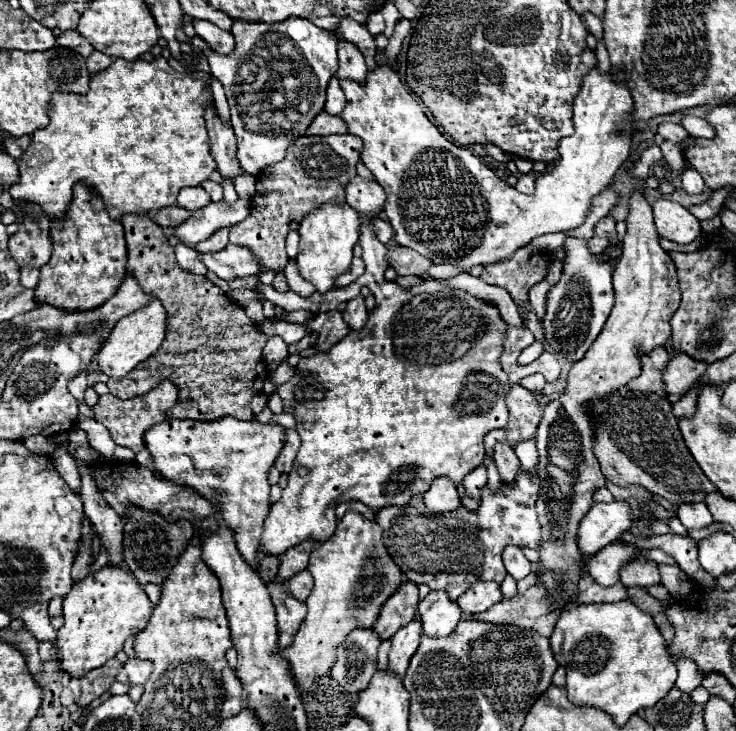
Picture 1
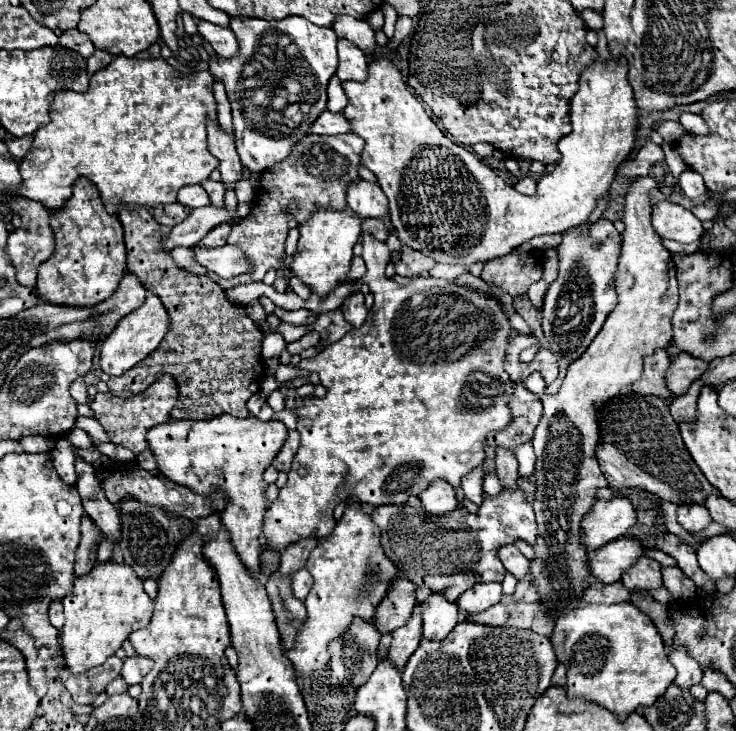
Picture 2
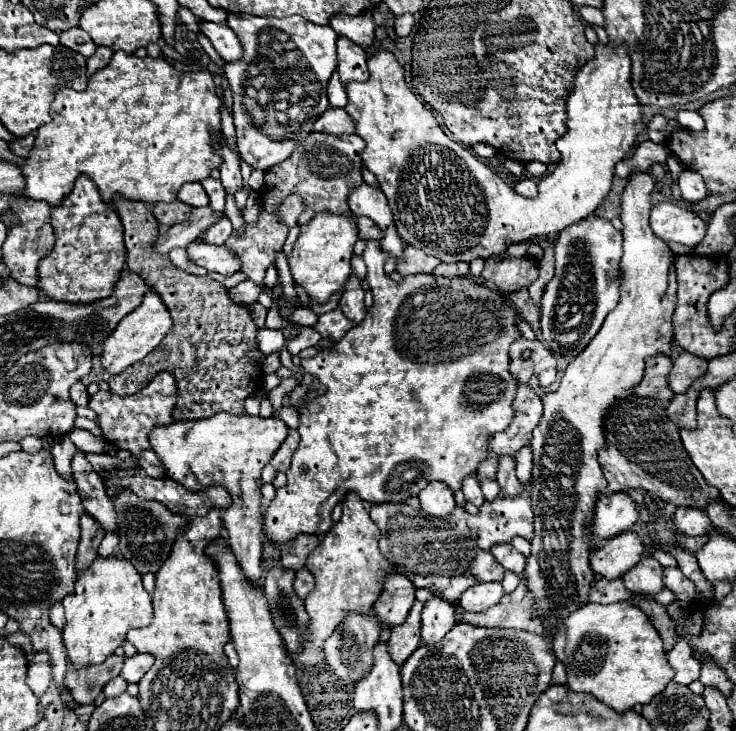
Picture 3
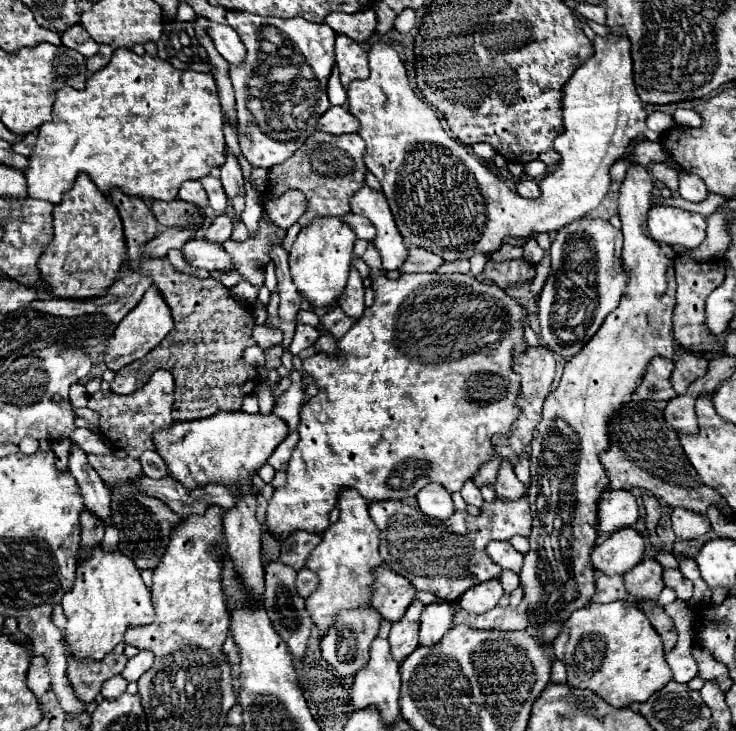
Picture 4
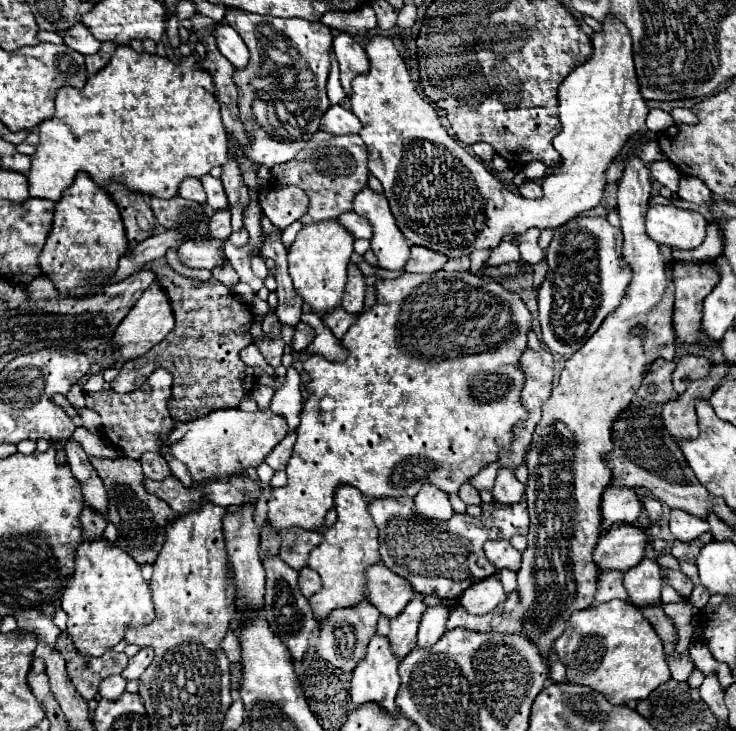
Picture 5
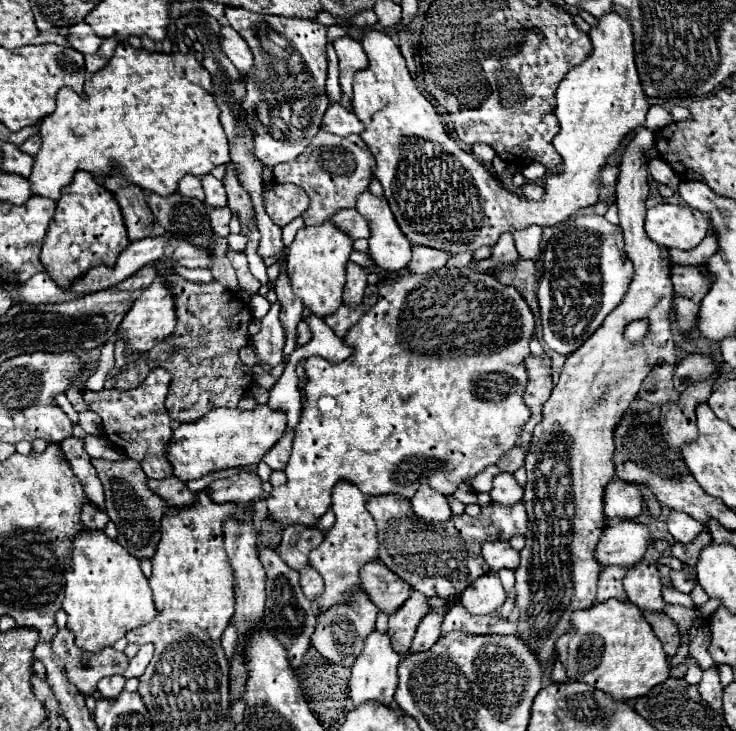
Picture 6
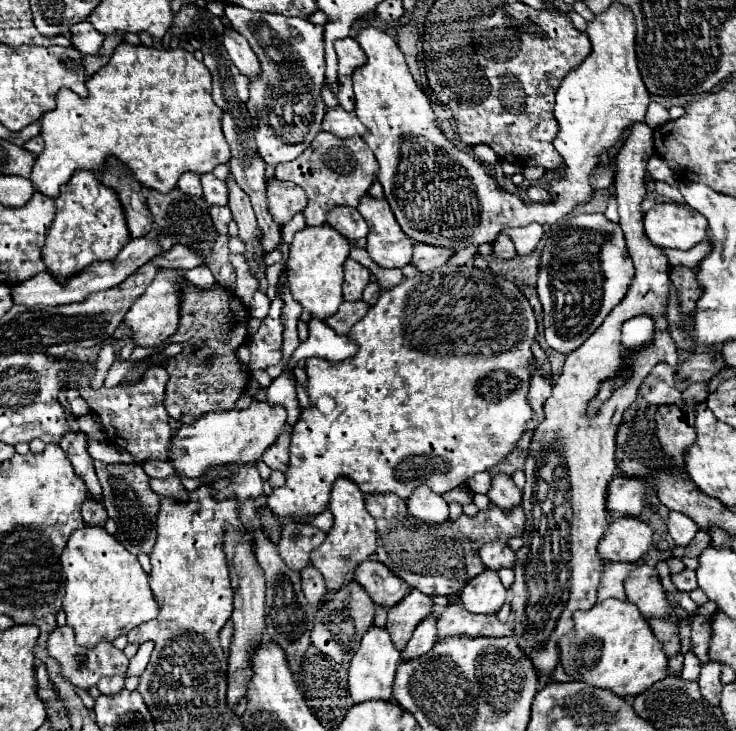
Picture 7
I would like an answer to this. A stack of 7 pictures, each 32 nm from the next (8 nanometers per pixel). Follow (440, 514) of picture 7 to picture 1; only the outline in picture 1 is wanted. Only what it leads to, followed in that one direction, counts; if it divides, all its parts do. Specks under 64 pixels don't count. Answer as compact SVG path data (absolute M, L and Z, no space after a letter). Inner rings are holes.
M436 478L432 486L422 494L422 498L432 514L452 512L460 506L460 496L456 492L456 486L448 478Z

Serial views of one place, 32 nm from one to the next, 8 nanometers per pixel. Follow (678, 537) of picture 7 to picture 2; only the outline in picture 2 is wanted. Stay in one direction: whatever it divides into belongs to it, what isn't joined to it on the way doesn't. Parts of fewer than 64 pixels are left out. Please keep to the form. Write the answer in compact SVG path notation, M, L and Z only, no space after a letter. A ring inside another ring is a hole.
M680 506L676 514L678 514L678 524L690 534L702 532L712 522L704 506Z

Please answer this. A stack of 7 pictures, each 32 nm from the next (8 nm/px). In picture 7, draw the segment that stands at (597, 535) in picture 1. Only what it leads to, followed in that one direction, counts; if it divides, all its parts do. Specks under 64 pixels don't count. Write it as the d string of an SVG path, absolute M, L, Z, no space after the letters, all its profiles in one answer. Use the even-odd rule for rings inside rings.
M614 476L608 486L608 512L618 512L620 516L638 516L646 506L646 478Z

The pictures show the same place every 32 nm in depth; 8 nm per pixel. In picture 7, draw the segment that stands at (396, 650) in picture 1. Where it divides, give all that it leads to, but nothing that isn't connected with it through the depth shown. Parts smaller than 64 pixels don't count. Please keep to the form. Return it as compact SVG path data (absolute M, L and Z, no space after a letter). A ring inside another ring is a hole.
M410 588L398 604L388 608L386 630L398 650L404 648L404 642L408 642L408 636L412 636L414 628L428 616L428 612L434 612L432 596L426 596L416 588Z

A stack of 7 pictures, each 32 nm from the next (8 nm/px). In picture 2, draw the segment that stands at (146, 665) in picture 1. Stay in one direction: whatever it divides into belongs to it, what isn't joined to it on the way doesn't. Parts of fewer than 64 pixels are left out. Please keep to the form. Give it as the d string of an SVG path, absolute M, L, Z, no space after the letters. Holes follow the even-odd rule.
M134 656L124 660L122 668L122 678L128 684L140 684L140 680L152 670L152 660L148 656Z

